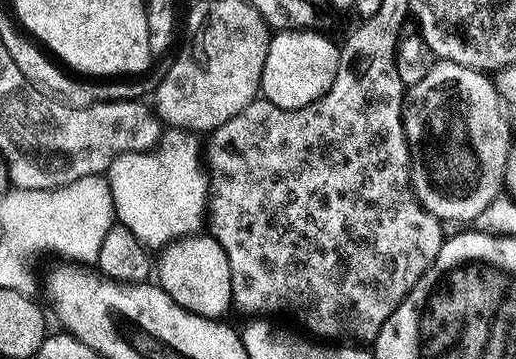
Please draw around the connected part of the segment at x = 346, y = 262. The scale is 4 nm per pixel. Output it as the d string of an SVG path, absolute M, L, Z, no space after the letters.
M372 16L358 23L358 28L340 45L341 61L337 67L331 86L315 102L302 108L280 108L271 101L258 98L248 104L235 118L223 122L223 126L214 128L208 137L209 145L203 148L203 164L207 169L207 228L226 251L230 263L230 276L233 283L234 309L246 312L249 318L261 314L264 308L273 312L286 312L294 316L299 323L305 324L310 337L324 338L337 342L340 336L346 336L349 342L376 341L379 330L391 318L394 310L401 305L403 298L417 285L413 280L381 280L381 268L389 268L389 260L397 260L397 268L413 268L413 272L424 272L417 268L417 260L428 268L439 254L443 243L441 236L442 221L427 212L417 201L409 182L409 147L405 141L405 127L401 124L401 110L405 103L406 85L402 84L397 69L396 41L398 32L383 24L382 17Z

